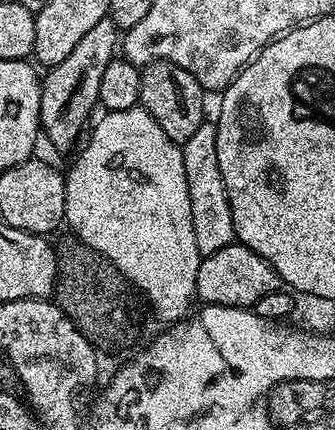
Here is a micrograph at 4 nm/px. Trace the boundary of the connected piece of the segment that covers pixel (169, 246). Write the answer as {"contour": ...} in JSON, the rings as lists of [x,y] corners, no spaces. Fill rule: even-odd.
{"contour":[[[136,106],[129,110],[117,110],[116,112],[104,111],[103,117],[99,121],[94,121],[89,135],[86,137],[87,145],[83,149],[78,149],[79,157],[75,160],[75,165],[71,168],[71,173],[66,173],[65,179],[67,189],[65,190],[65,224],[71,227],[74,235],[82,242],[88,244],[93,250],[97,250],[108,264],[117,266],[117,270],[122,274],[124,281],[136,284],[141,291],[147,295],[147,300],[159,311],[159,316],[164,321],[164,325],[170,326],[186,317],[192,311],[191,303],[196,303],[197,297],[195,287],[197,286],[197,270],[199,269],[200,255],[197,250],[196,239],[193,232],[193,218],[190,216],[189,187],[185,178],[185,163],[182,161],[182,150],[180,145],[169,139],[165,130],[157,126],[154,118],[147,113],[142,106]]]}

